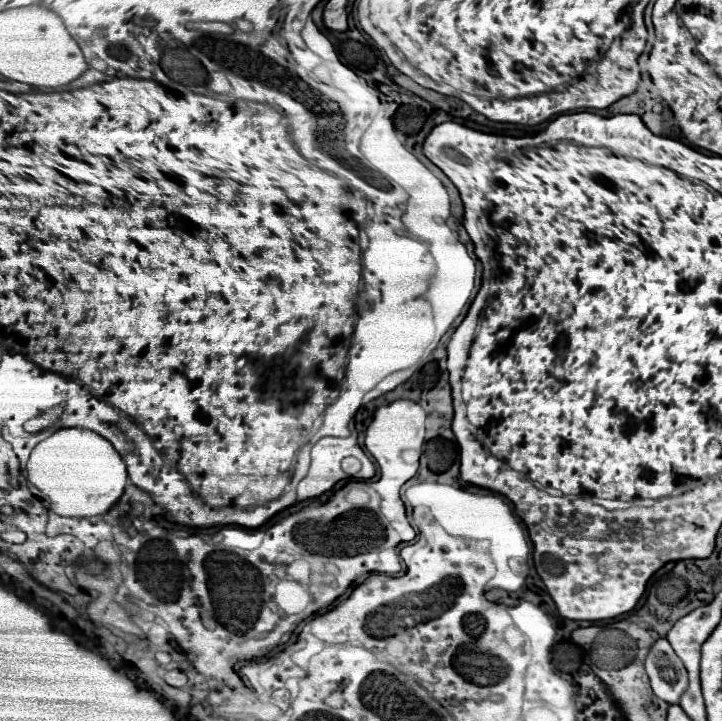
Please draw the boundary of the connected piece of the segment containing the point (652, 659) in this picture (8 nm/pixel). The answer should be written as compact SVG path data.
M665 638L657 640L651 646L645 668L655 696L665 700L667 704L679 704L685 686L689 686L687 670Z

